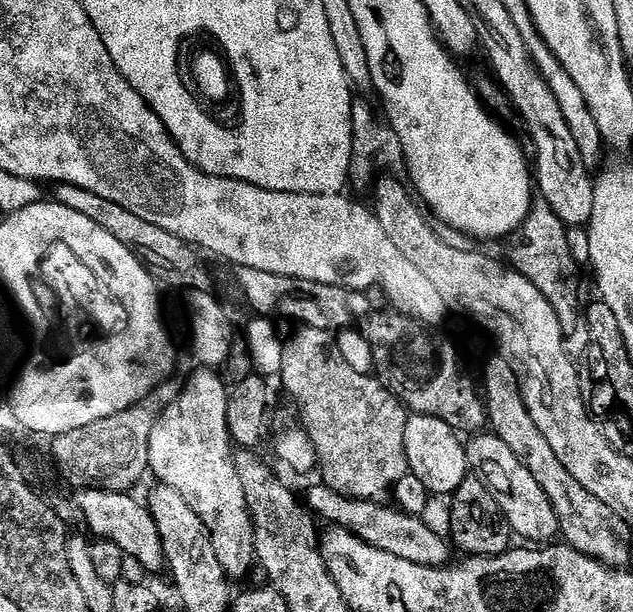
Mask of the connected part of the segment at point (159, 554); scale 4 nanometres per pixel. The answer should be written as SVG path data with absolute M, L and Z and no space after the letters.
M82 489L76 494L77 505L89 524L88 532L94 538L115 543L127 556L139 559L149 575L155 575L165 565L165 552L161 550L159 531L148 508L129 493L112 493L106 489Z

